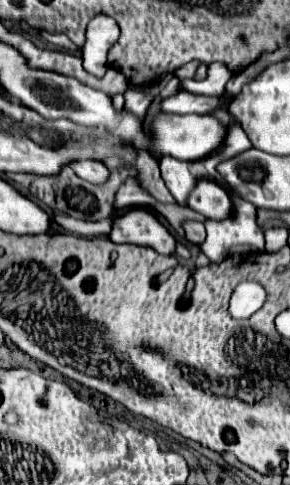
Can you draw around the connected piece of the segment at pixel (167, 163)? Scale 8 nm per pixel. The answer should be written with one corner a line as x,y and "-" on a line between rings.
163,156
159,162
161,176
173,198
183,206
191,192
191,184
197,182
197,176
189,170
189,162
177,160
173,156

